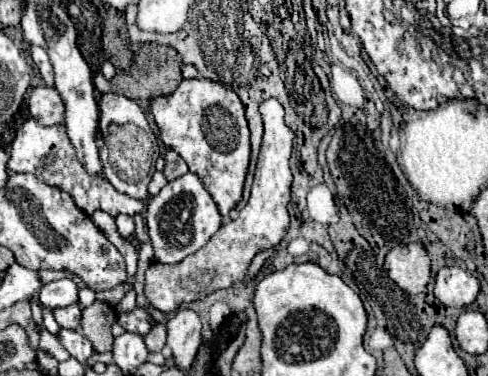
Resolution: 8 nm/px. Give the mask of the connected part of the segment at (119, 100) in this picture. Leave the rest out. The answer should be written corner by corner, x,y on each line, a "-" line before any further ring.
109,91
109,93
101,95
101,101
99,101
99,131
101,131
101,137
107,137
109,123
119,123
119,125
123,125
123,123
135,123
151,139
155,139
155,135
149,129
149,123
145,119
143,109
133,99
127,99
121,93

